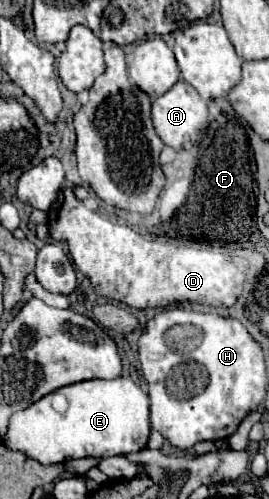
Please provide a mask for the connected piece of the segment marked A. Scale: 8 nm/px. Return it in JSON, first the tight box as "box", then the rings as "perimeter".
{"box":[151,81,209,151],"perimeter":[[[177,81],[165,95],[157,97],[153,101],[153,109],[151,109],[151,119],[153,119],[153,125],[155,125],[159,139],[165,145],[173,147],[175,151],[183,151],[183,149],[193,147],[199,133],[207,127],[207,115],[209,115],[207,103],[185,81]]]}

